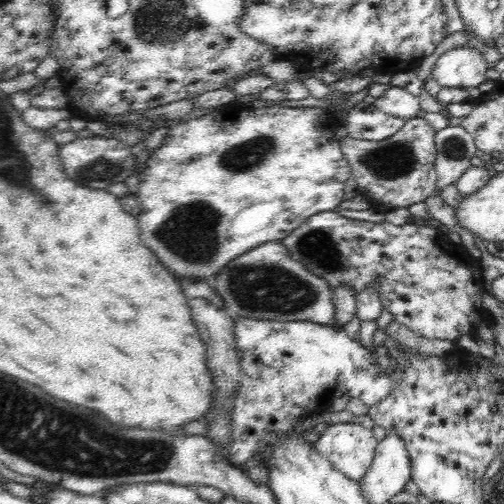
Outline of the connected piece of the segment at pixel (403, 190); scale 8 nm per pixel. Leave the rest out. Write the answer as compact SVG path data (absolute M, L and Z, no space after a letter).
M412 118L394 136L370 142L348 138L340 144L340 150L350 167L352 178L356 180L360 194L374 206L384 210L392 207L406 207L414 202L424 201L435 189L436 172L436 130L424 118Z

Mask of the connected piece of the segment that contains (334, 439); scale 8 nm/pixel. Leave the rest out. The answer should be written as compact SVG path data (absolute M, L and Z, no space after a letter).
M350 422L328 425L314 445L343 476L356 482L364 478L378 447L372 428Z

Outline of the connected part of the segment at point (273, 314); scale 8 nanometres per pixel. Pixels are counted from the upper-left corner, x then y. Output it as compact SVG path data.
M281 242L265 243L242 254L222 270L222 276L217 275L215 278L214 289L223 300L228 317L242 316L280 322L309 320L321 325L333 323L333 291L328 283L292 259L282 248Z

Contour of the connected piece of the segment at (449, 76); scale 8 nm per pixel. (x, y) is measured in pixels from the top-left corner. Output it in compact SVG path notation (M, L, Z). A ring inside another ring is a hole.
M454 46L450 48L448 52L444 52L442 56L438 57L433 64L431 70L431 76L434 77L441 86L444 87L466 87L476 90L479 84L482 84L487 78L484 76L484 72L488 70L484 56L474 48L470 46Z

